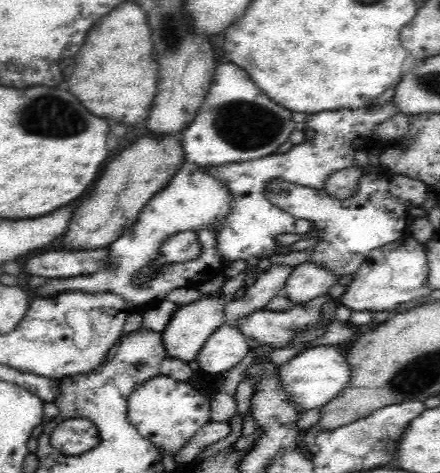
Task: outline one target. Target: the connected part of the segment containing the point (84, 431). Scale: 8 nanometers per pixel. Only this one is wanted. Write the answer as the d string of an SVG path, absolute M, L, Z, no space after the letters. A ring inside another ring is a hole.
M83 418L61 421L50 435L53 448L69 456L81 455L91 450L99 444L100 439L97 426Z

